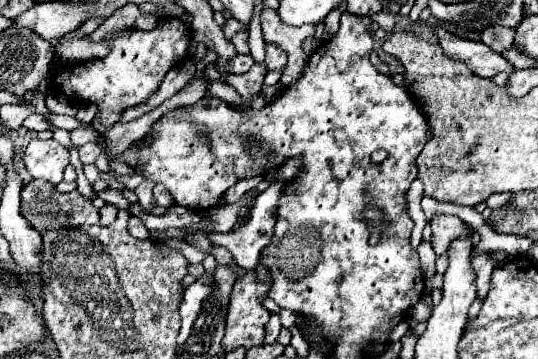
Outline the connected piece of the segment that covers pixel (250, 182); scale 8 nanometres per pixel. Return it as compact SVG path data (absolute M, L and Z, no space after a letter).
M256 176L250 179L241 179L225 193L227 203L234 204L249 190L254 189L258 184L265 180L265 177Z

